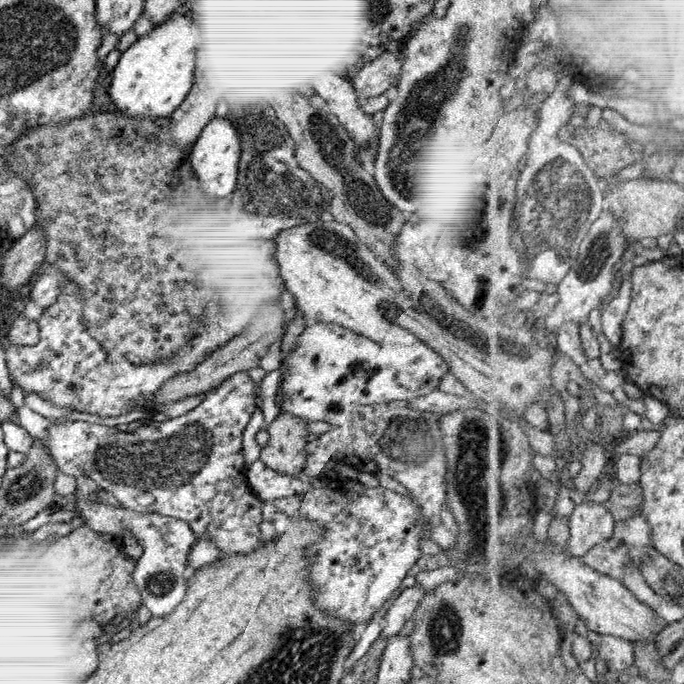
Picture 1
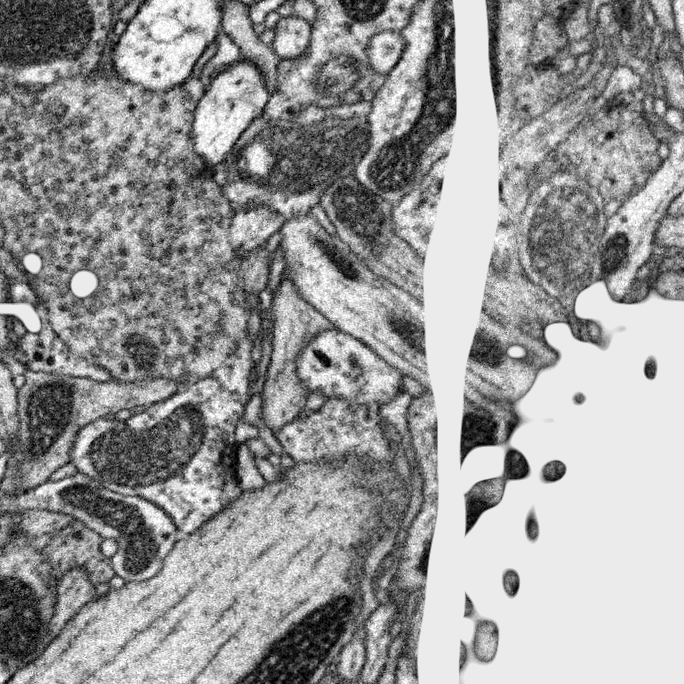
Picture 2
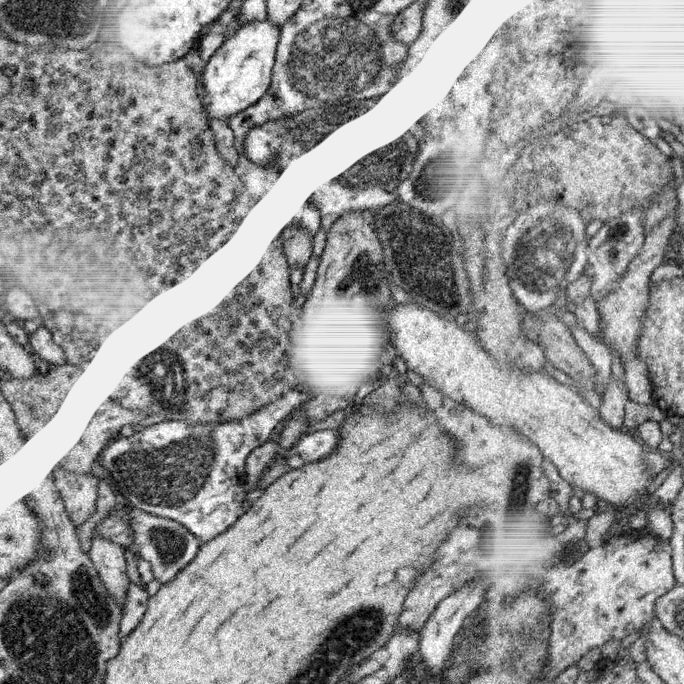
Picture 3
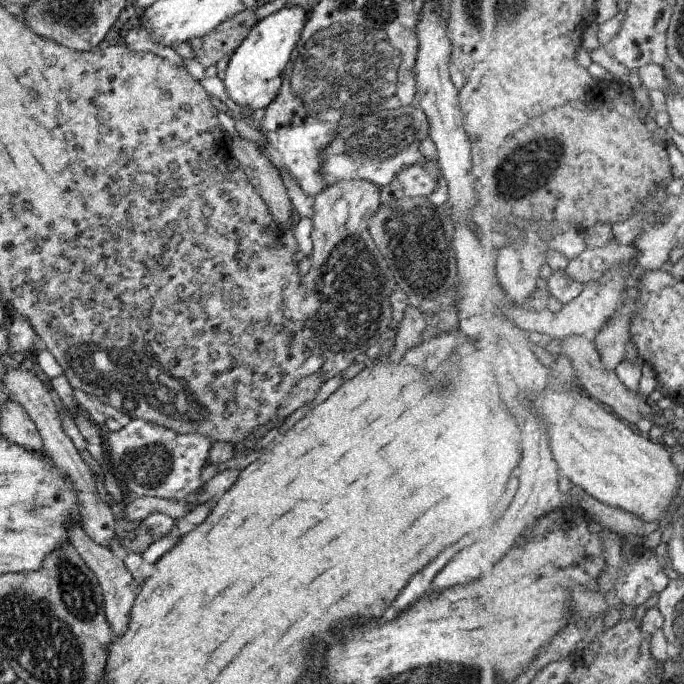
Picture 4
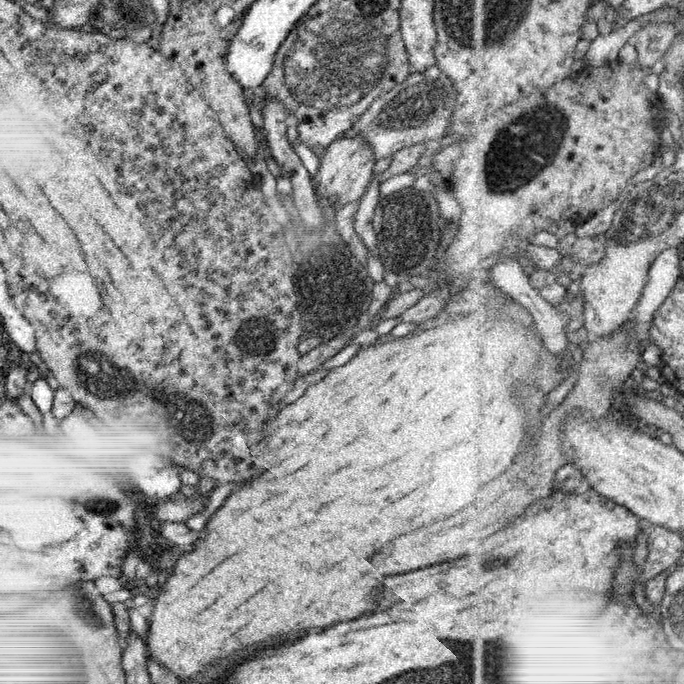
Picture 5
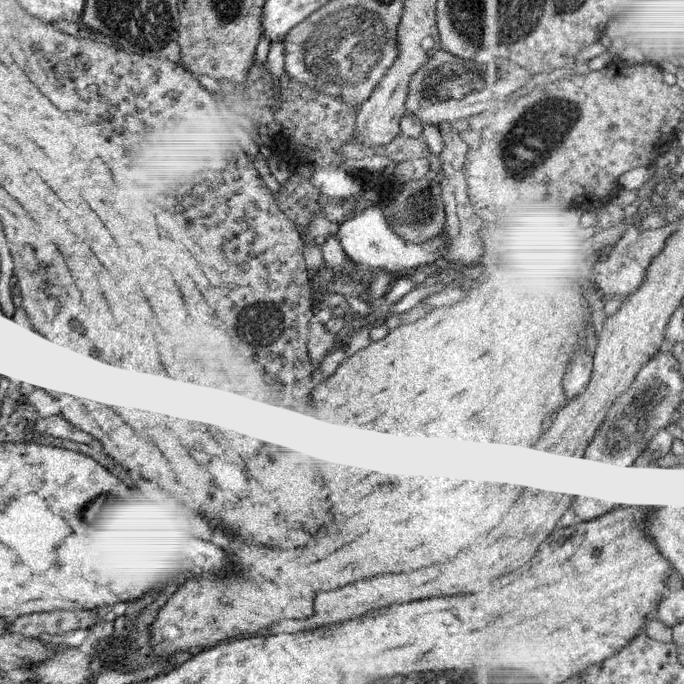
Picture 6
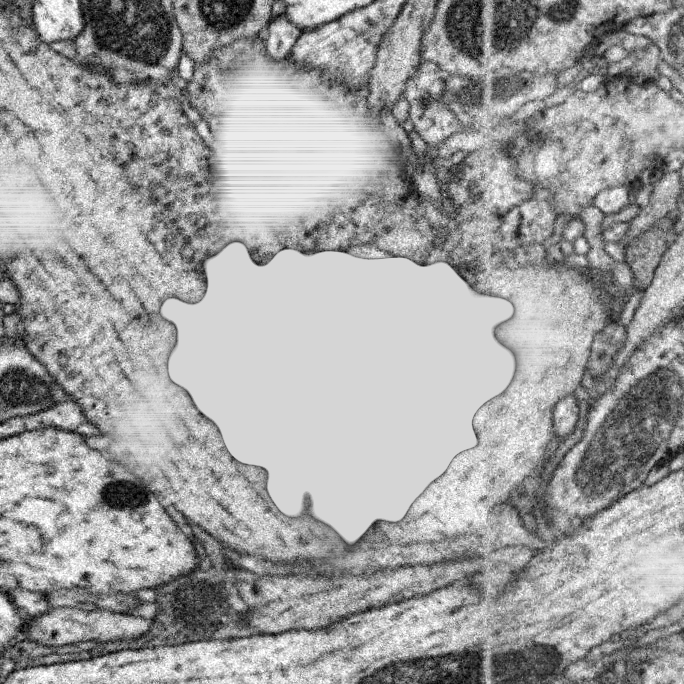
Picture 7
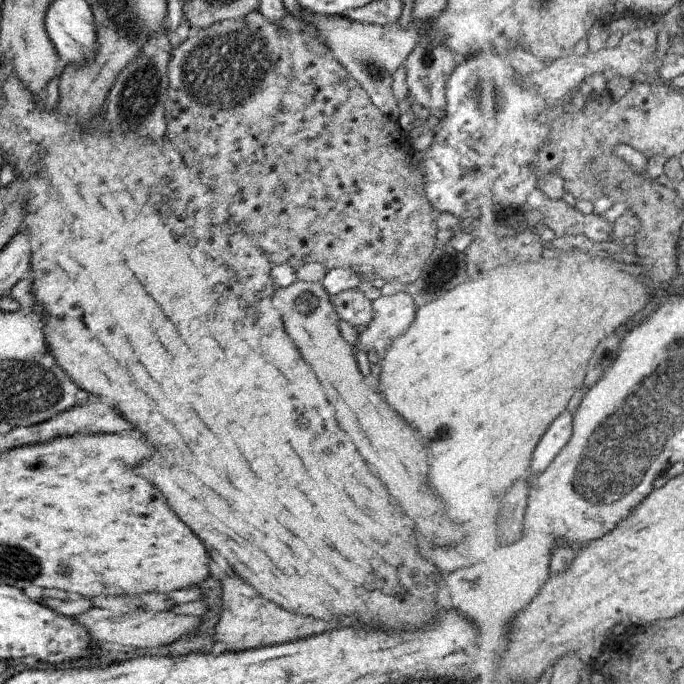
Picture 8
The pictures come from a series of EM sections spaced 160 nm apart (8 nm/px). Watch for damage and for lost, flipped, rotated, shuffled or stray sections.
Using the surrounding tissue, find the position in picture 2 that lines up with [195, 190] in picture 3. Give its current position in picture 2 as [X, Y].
[186, 201]

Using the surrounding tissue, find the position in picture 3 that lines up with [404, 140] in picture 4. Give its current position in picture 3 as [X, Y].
[416, 152]

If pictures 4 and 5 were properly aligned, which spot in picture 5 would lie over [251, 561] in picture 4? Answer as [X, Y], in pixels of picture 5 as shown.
[260, 572]

